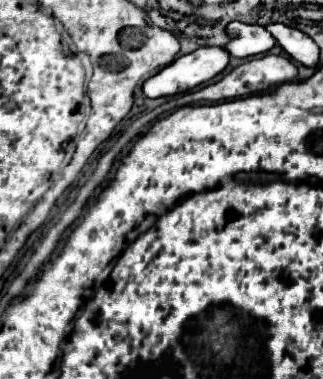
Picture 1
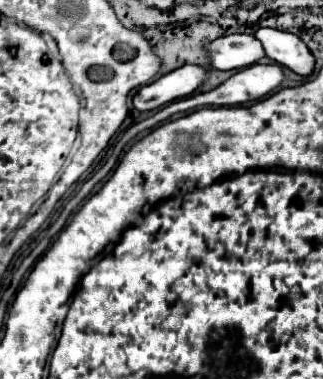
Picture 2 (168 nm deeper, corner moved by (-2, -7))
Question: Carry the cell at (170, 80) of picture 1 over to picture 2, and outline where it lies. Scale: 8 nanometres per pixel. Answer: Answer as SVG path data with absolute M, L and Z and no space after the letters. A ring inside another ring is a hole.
M199 65L179 67L179 69L159 77L151 85L141 87L137 91L137 95L133 97L133 105L139 111L151 111L151 109L159 109L175 99L189 97L207 79L207 75L209 73Z

